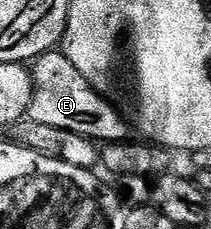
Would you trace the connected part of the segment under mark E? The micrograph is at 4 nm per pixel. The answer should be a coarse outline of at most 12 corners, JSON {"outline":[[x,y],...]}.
{"outline":[[61,50],[32,63],[31,123],[99,145],[126,119]]}

